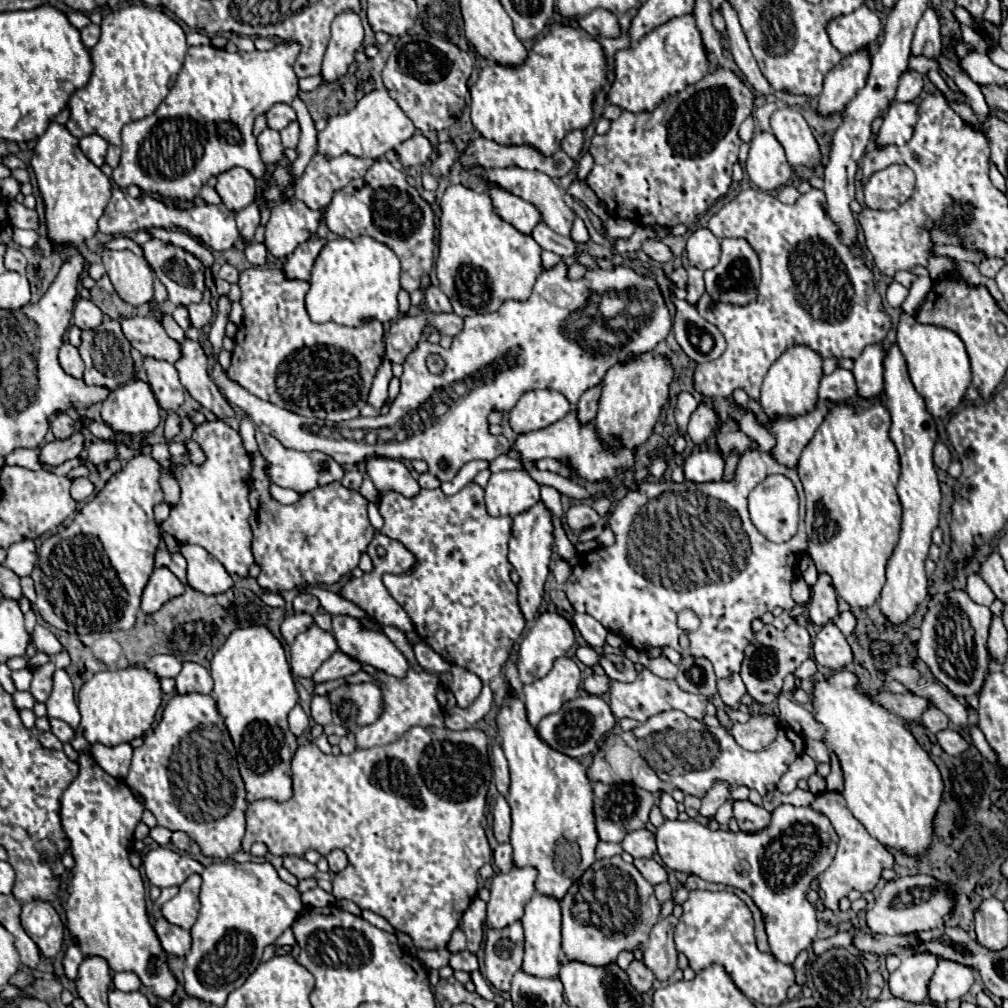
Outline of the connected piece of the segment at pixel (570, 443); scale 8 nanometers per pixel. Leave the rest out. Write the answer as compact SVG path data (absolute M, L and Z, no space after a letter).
M570 412L564 420L558 420L542 430L534 430L528 434L518 434L516 442L512 446L514 452L520 454L520 464L524 468L534 466L538 460L542 458L556 458L556 460L568 460L570 466L576 470L576 474L588 482L598 482L610 476L616 476L620 468L630 468L634 464L634 452L628 448L618 448L616 452L606 450L600 440L596 438L594 432L594 424L588 426L580 426L576 416Z

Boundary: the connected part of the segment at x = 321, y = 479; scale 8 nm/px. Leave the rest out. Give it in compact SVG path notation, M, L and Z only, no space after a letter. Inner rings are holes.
M256 432L256 442L258 442L258 448L264 454L264 458L272 464L272 468L266 470L268 476L270 476L270 480L274 484L282 486L282 488L292 488L296 492L310 492L316 486L324 486L324 484L342 480L342 476L344 476L342 466L336 460L332 460L330 456L322 454L322 452L298 452L298 450L290 450L290 448L284 448L274 436L266 436L262 432Z

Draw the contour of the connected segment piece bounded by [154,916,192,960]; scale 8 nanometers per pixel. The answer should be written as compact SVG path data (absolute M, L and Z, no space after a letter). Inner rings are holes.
M162 916L156 920L156 934L158 934L158 940L164 948L164 952L168 954L168 958L184 958L186 952L190 952L190 932L188 930L182 930L178 926L172 926L168 924Z

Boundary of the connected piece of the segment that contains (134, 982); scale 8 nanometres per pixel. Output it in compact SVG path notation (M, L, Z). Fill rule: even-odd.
M116 972L114 986L122 992L132 992L132 990L138 990L142 986L142 982L138 980L138 976L134 976L134 972Z

